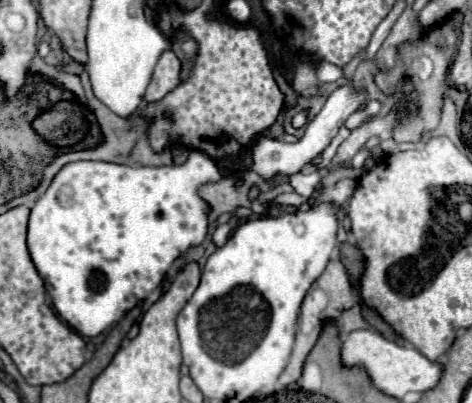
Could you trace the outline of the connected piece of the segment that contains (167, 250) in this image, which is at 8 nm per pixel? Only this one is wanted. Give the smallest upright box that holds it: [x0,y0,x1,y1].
[28,149,222,337]

